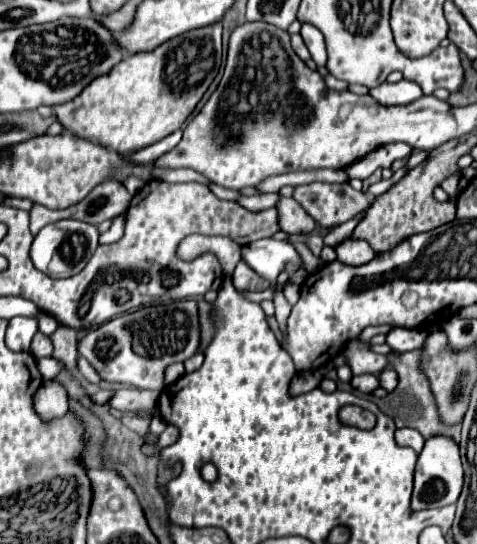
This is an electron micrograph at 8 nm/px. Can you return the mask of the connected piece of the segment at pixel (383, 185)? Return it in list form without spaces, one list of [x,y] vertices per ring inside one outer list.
[[[404,169],[398,170],[393,173],[392,177],[384,180],[382,179],[378,183],[372,185],[369,188],[370,194],[373,196],[379,196],[389,190],[395,183],[397,183],[407,172]]]

